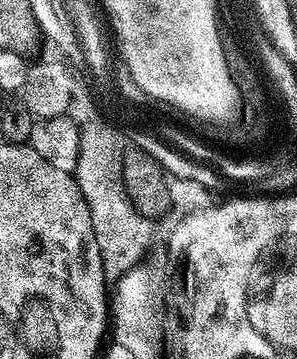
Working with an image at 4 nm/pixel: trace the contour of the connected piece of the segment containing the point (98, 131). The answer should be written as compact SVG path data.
M94 114L84 121L80 120L77 125L80 153L73 175L89 206L105 278L108 282L116 282L143 261L150 240L150 222L132 206L124 190L123 154L128 147L124 137L118 135L114 126L104 122L101 116Z

